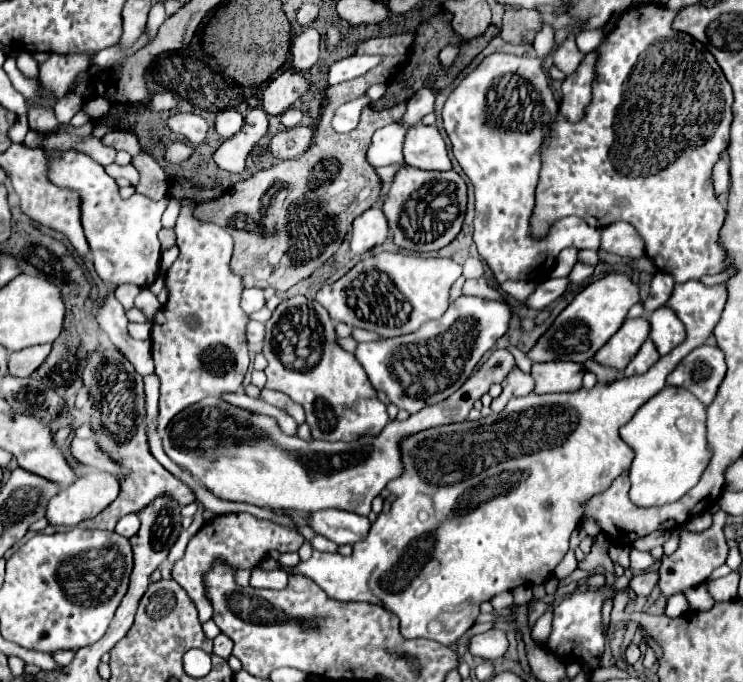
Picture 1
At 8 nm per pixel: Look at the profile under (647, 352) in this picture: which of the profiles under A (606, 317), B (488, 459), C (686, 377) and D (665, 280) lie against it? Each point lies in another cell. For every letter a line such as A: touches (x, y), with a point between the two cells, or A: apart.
A: apart
B: touches (641, 373)
C: apart
D: apart

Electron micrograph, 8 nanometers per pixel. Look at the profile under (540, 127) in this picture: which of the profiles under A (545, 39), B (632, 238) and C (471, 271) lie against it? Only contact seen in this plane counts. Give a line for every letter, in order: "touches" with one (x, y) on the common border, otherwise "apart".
A: touches (541, 64)
B: touches (599, 239)
C: touches (480, 258)

